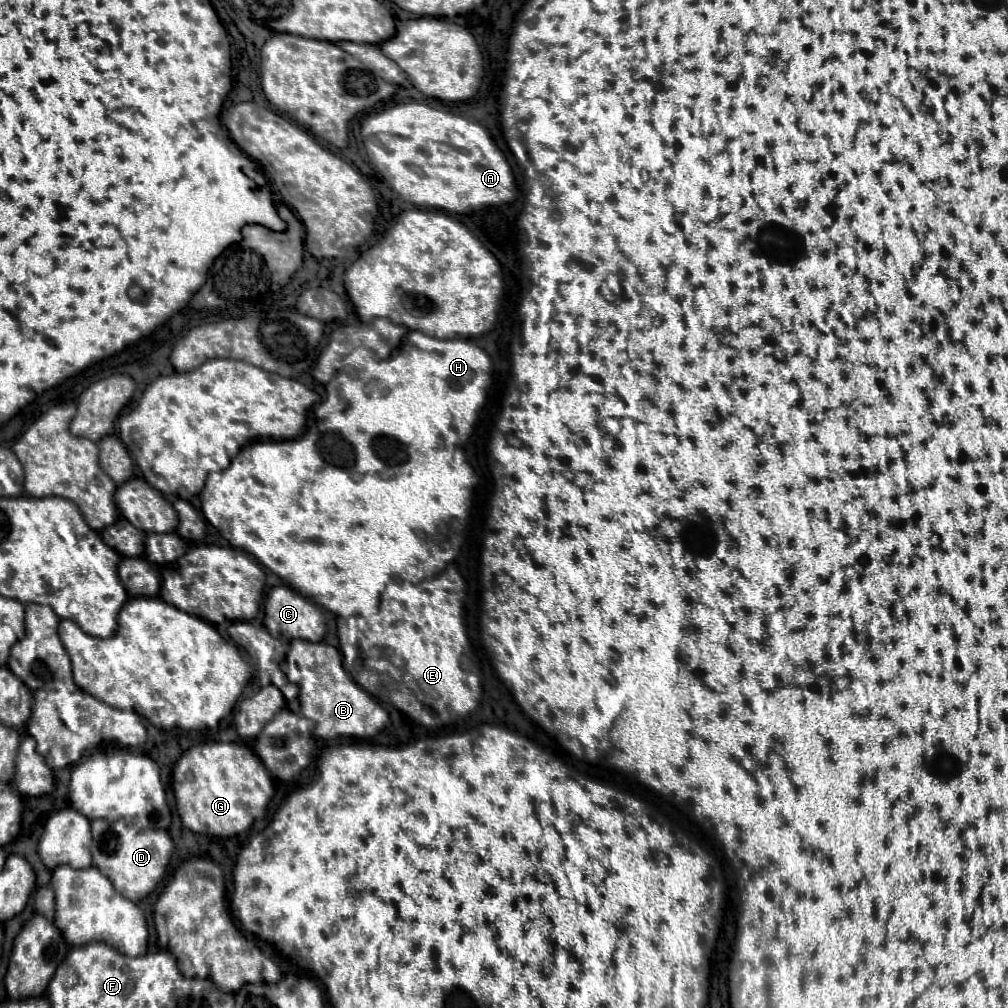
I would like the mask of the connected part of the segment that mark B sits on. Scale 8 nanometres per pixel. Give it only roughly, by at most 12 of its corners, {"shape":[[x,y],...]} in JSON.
{"shape":[[294,639],[281,668],[314,735],[374,737],[388,713],[328,643]]}

